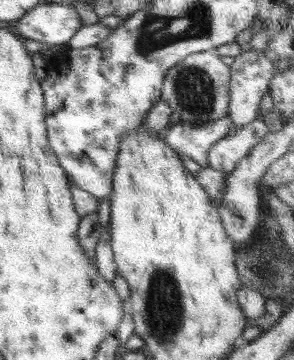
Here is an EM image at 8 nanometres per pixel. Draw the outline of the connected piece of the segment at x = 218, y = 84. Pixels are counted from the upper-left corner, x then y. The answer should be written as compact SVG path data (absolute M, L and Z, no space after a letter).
M215 49L196 52L168 70L161 88L160 100L164 100L164 104L172 108L172 112L178 112L180 121L184 124L208 124L227 117L230 81L230 65L220 59Z

